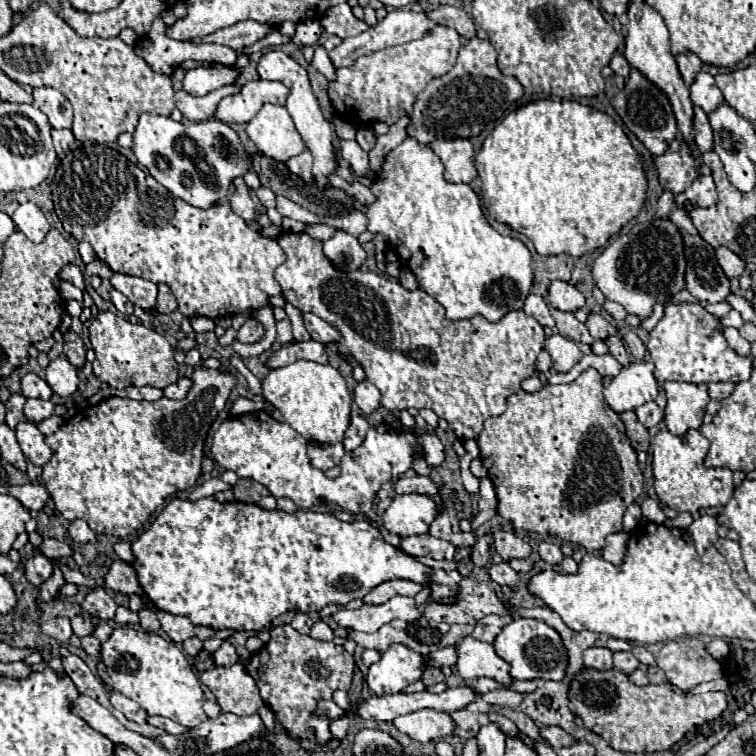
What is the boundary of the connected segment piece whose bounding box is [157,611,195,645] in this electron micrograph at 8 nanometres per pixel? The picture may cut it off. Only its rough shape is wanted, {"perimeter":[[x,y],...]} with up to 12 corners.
{"perimeter":[[157,611],[161,629],[183,643],[193,637],[193,625],[187,617]]}

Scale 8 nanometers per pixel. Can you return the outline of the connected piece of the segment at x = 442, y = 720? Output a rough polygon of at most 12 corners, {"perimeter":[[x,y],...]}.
{"perimeter":[[423,709],[393,725],[421,743],[453,735],[447,713]]}

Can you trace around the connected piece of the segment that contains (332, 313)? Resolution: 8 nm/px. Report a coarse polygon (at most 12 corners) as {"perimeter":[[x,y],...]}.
{"perimeter":[[285,231],[285,301],[335,325],[393,413],[465,441],[535,375],[523,311],[449,321]]}

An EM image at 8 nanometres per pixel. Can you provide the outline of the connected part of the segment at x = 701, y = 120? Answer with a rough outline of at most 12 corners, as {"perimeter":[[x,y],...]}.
{"perimeter":[[695,107],[693,127],[699,153],[713,149],[707,113]]}

